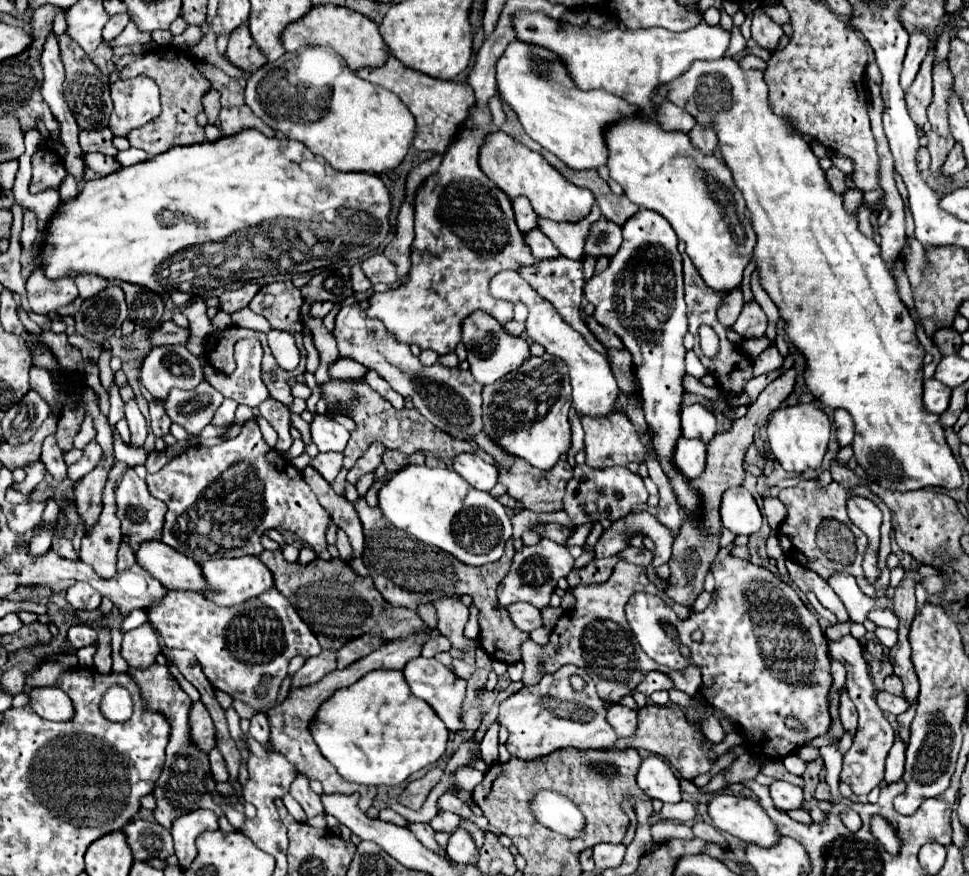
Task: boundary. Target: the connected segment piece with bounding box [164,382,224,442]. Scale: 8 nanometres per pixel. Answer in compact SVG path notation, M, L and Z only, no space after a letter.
M202 382L190 392L180 392L174 388L164 406L170 420L180 424L188 432L188 440L198 442L200 430L212 422L214 412L222 402L224 396L208 382Z

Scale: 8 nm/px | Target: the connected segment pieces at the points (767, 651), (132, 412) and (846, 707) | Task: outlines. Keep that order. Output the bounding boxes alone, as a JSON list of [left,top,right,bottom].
[[626,556,832,760],[124,400,148,446],[840,692,858,738]]

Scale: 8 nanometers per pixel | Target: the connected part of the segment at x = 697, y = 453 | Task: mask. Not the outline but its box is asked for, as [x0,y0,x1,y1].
[674,438,706,480]

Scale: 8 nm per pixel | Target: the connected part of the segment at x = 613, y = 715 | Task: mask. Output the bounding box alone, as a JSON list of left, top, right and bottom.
[606,704,638,738]

